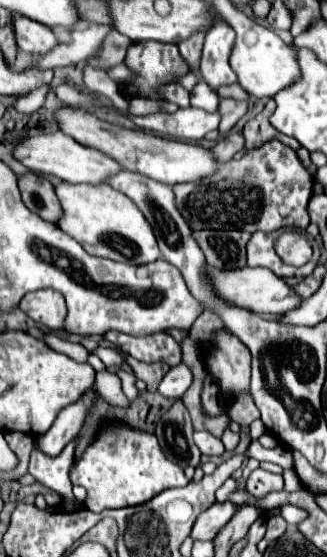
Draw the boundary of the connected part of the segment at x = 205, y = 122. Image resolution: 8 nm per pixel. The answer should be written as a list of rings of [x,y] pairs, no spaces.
[[[178,109],[176,113],[156,113],[146,117],[130,117],[136,127],[152,131],[164,137],[174,137],[182,141],[200,141],[208,131],[218,129],[220,115],[202,109]]]

